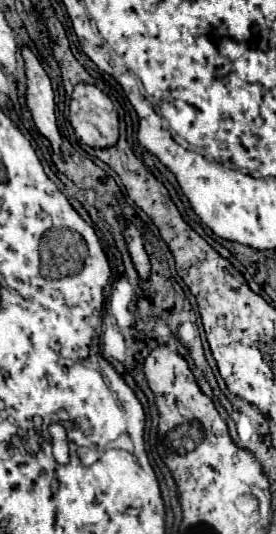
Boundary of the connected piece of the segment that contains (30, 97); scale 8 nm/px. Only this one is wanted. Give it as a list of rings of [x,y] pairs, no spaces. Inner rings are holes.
[[[23,46],[21,48],[23,62],[25,62],[25,80],[27,80],[27,92],[25,92],[25,104],[33,116],[33,122],[37,130],[51,142],[53,152],[61,154],[61,134],[55,126],[55,98],[53,88],[49,84],[49,76],[39,64],[37,56]]]

